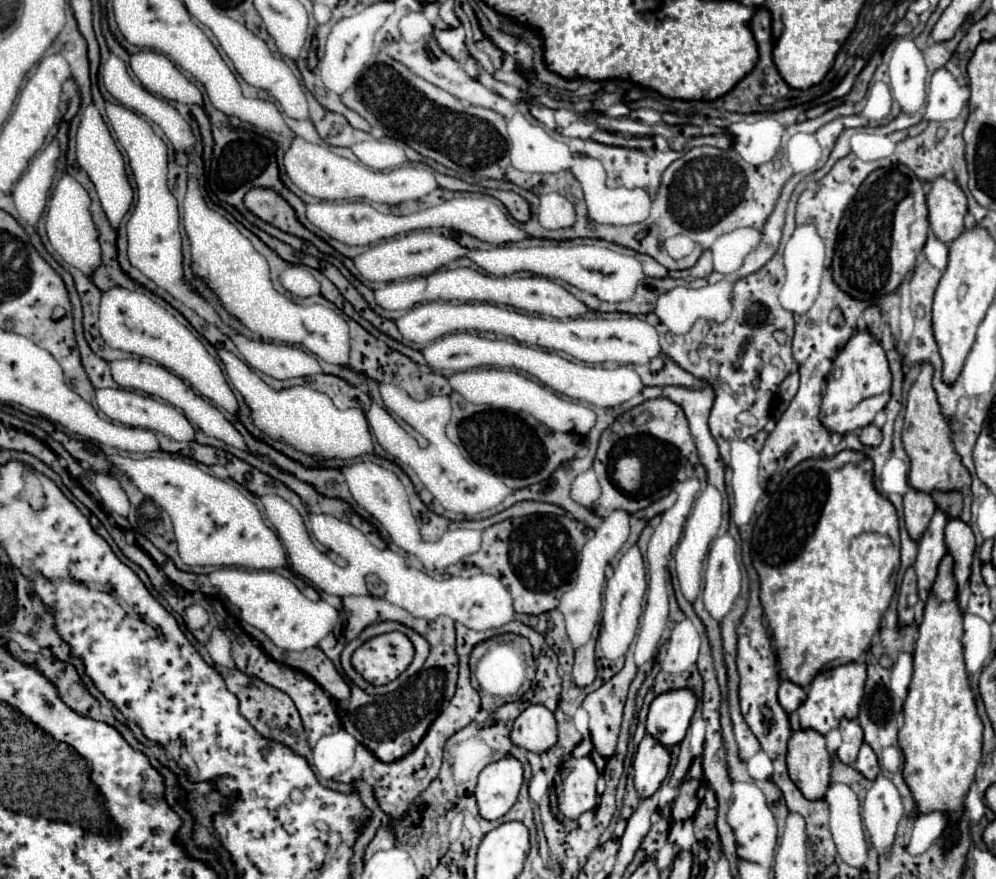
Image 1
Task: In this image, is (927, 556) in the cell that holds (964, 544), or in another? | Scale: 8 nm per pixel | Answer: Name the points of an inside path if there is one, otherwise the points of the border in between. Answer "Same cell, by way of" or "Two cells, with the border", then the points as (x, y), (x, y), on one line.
Two cells, with the border (948, 552), (944, 531), (946, 525), (948, 524), (949, 518)

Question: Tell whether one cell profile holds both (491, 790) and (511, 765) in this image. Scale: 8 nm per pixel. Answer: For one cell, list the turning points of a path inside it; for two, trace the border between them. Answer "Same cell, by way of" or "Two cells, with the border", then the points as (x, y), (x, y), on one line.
Same cell, by way of (501, 778)

